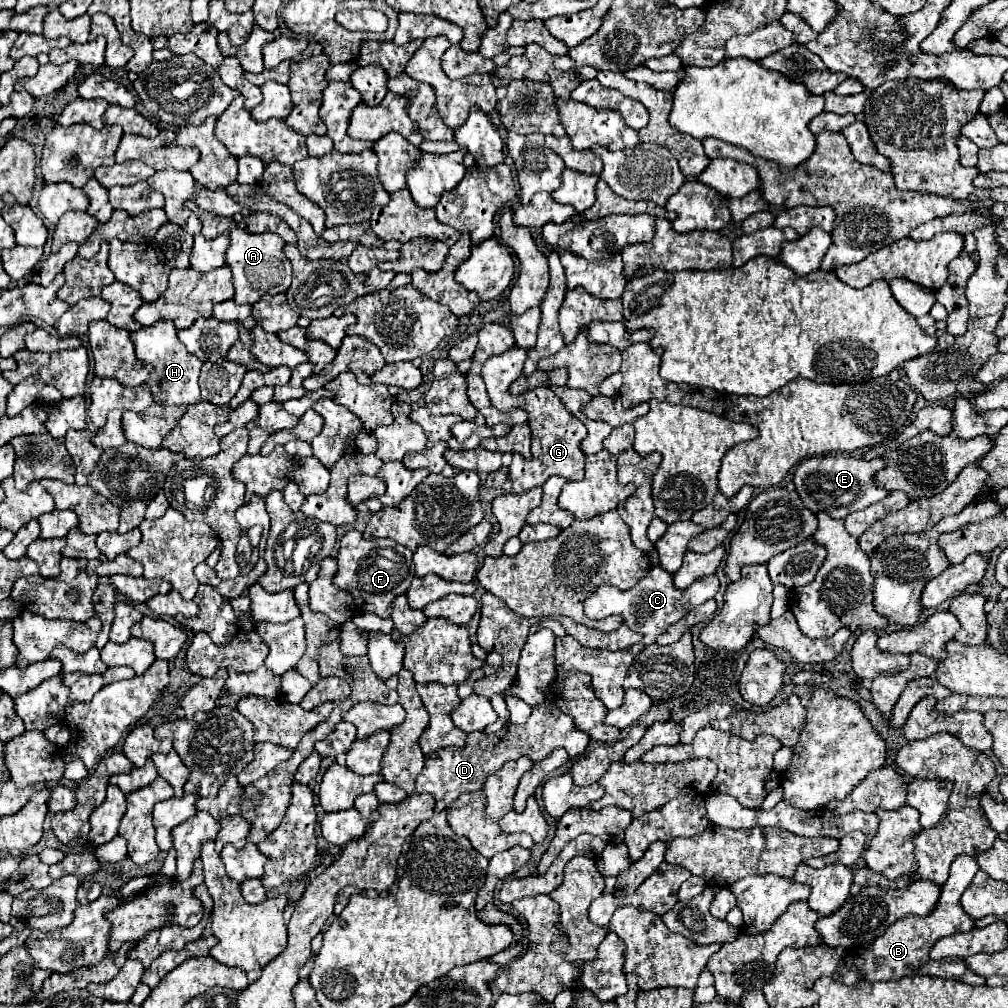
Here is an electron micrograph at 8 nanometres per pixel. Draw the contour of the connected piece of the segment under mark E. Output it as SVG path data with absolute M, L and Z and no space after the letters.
M826 455L826 457L810 457L802 461L794 473L794 485L798 495L804 499L804 505L812 513L828 513L834 519L844 519L854 511L862 511L872 503L882 501L888 491L880 489L874 483L874 475L884 469L884 459L856 459L850 455Z

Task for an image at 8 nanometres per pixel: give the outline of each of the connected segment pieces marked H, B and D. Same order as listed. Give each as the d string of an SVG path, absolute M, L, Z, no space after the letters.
M158 321L150 327L142 327L140 331L134 331L130 335L136 355L144 363L154 365L154 373L146 381L150 387L154 401L160 405L194 405L200 401L200 387L198 387L198 375L202 361L186 351L186 347L180 343L176 335L176 327L172 321Z
M958 855L956 861L950 867L950 877L948 877L946 885L942 885L942 895L940 895L940 901L938 901L936 909L926 917L912 917L912 919L906 917L900 923L890 925L882 937L878 937L869 946L862 946L854 954L856 968L864 973L864 977L868 981L902 979L902 977L914 975L914 971L918 967L922 967L930 959L930 947L934 947L934 943L938 939L954 935L954 933L960 933L960 931L974 929L974 919L970 919L964 913L964 909L960 905L960 897L966 891L966 887L972 883L972 879L974 879L978 869L980 867L978 867L974 857Z
M546 701L544 705L536 705L532 709L532 715L528 723L524 725L508 723L496 735L470 733L462 749L446 747L442 751L428 755L424 761L424 769L420 771L416 779L416 791L434 795L436 811L442 811L442 809L448 809L448 805L454 801L456 795L466 793L466 791L480 791L486 779L494 771L498 771L502 763L510 759L518 759L520 755L526 755L532 761L542 761L548 753L552 753L558 747L566 749L570 757L580 757L586 751L588 743L590 743L590 737L574 727L570 715L562 713L554 703Z

